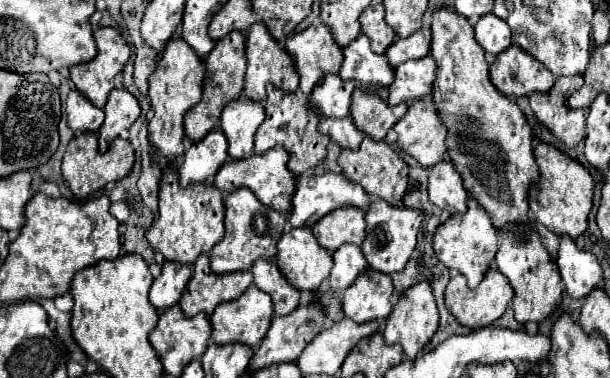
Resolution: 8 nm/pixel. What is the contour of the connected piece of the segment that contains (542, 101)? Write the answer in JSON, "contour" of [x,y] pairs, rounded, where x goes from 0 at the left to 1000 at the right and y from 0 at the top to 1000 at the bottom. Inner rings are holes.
{"contour":[[[916,206],[897,249],[874,243],[867,254],[867,275],[880,317],[930,392],[939,392],[959,360],[959,291],[939,291],[926,275],[930,238],[943,233],[936,228],[939,217],[930,212],[936,206]]]}

